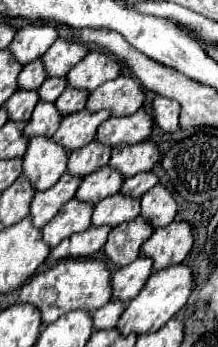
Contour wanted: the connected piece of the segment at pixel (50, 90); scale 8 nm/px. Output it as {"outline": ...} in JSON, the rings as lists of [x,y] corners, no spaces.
{"outline":[[[47,78],[37,92],[41,92],[41,100],[55,102],[63,90],[65,90],[65,78]]]}

